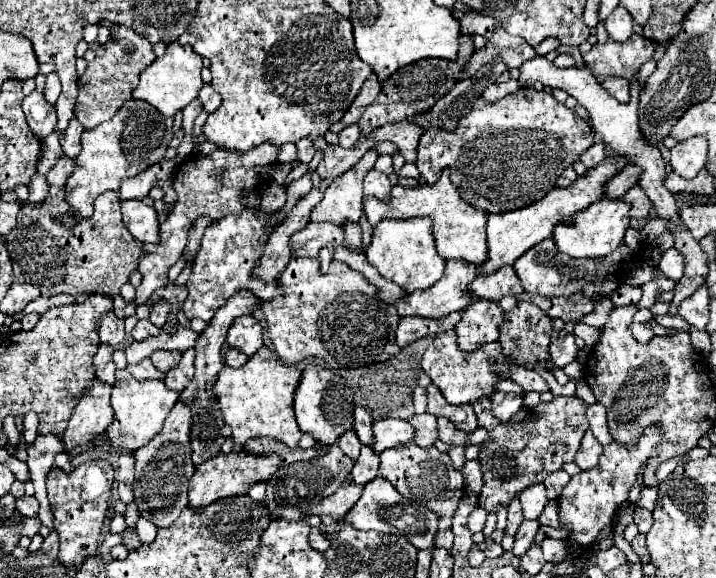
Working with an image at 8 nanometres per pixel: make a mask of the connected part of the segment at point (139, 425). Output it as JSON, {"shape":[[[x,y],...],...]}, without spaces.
{"shape":[[[122,380],[122,382],[116,382],[112,388],[114,422],[108,426],[106,434],[110,434],[112,444],[136,450],[136,448],[144,446],[154,434],[160,432],[164,418],[168,416],[170,408],[176,404],[176,400],[178,400],[178,392],[168,390],[162,380]]]}

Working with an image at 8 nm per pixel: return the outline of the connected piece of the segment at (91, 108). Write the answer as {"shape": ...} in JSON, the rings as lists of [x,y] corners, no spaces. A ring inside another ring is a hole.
{"shape":[[[116,24],[110,40],[106,44],[96,46],[96,58],[88,64],[82,78],[78,78],[78,98],[74,106],[74,116],[80,120],[80,124],[88,130],[102,124],[104,120],[110,120],[118,112],[118,108],[132,98],[140,72],[148,64],[152,64],[154,58],[156,54],[146,36],[134,32],[124,24]]]}

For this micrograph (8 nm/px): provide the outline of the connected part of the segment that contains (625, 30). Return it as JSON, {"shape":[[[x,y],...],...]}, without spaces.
{"shape":[[[618,6],[606,20],[604,20],[604,26],[606,26],[606,32],[612,40],[616,42],[622,42],[622,40],[628,40],[632,36],[632,26],[634,26],[634,20],[630,20],[630,14],[626,12],[626,8]]]}

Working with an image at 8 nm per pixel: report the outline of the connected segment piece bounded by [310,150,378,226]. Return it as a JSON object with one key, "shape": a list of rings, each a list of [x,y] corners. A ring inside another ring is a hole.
{"shape":[[[368,150],[362,160],[342,176],[334,178],[324,192],[324,198],[318,206],[314,206],[310,222],[316,220],[330,220],[338,226],[346,222],[358,222],[362,216],[362,176],[368,172],[376,162],[378,152]]]}

